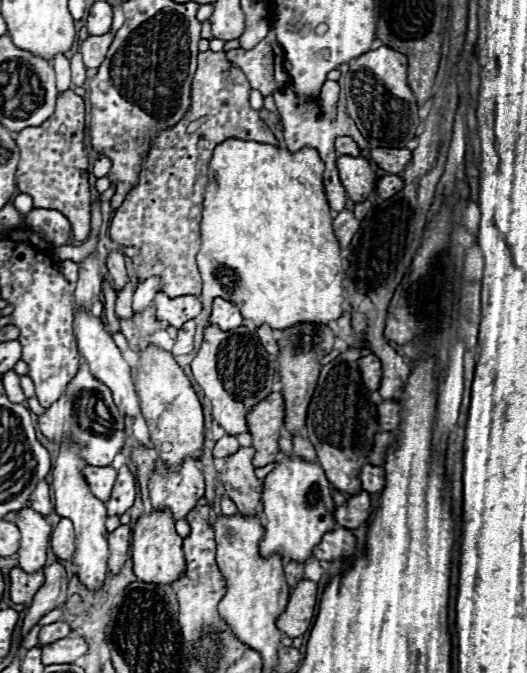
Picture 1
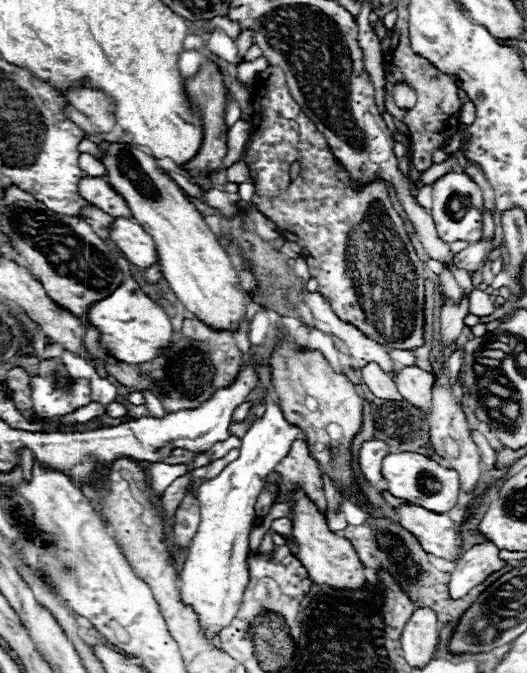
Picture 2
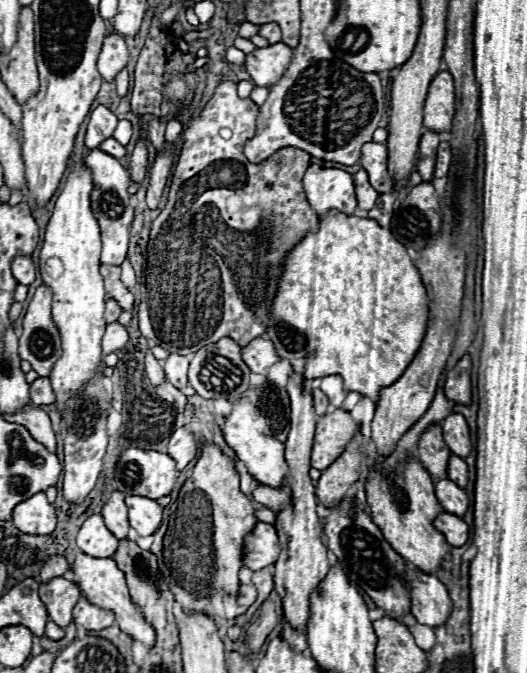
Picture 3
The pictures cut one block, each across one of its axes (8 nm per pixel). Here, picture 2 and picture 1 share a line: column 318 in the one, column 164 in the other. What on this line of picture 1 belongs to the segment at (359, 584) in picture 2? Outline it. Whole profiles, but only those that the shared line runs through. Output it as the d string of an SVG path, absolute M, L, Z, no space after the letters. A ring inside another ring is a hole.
M154 510L152 514L144 514L134 526L134 542L132 542L132 560L134 574L142 582L154 584L172 584L180 574L186 572L182 538L174 530L174 520L168 510Z

